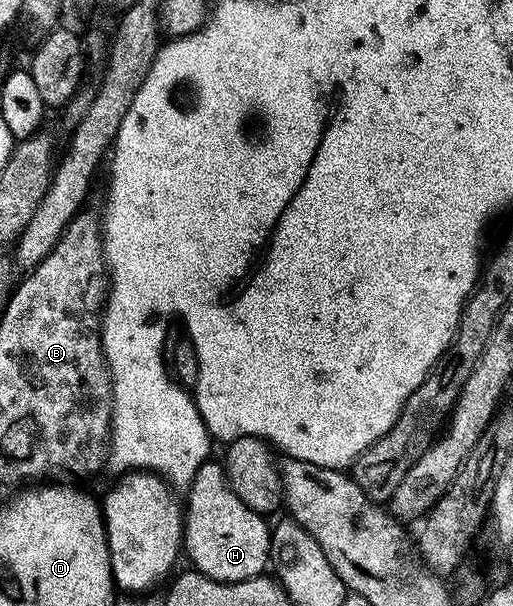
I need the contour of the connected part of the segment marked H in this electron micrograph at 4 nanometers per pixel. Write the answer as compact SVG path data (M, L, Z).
M206 462L187 489L188 504L183 509L182 548L192 559L191 567L222 583L238 583L259 577L269 567L272 542L270 524L261 513L250 510L234 494L219 463Z

